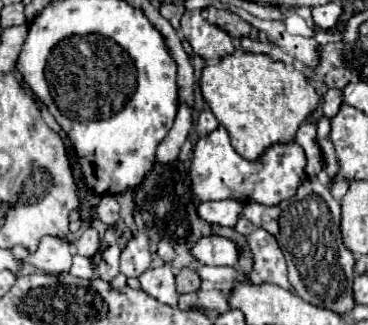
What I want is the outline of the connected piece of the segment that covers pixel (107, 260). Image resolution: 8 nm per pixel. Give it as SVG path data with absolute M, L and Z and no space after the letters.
M118 237L118 243L108 247L104 253L102 253L102 259L100 263L96 265L96 271L98 271L98 277L104 279L104 281L112 281L120 271L118 271L118 259L120 259L120 251L126 247L126 239L124 237Z

